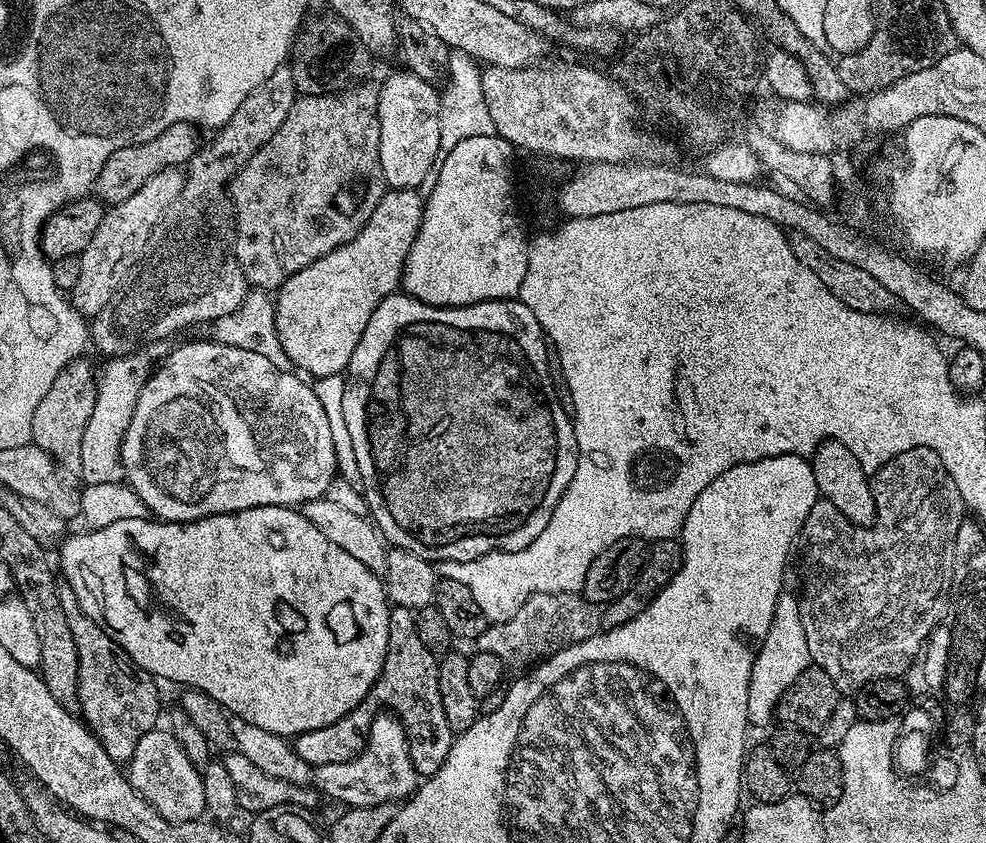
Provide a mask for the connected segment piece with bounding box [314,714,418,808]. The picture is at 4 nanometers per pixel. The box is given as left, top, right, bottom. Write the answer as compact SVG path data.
M380 714L373 719L371 728L368 729L368 742L364 745L362 754L350 762L338 762L327 764L314 769L314 788L317 793L329 796L332 800L344 804L348 808L365 808L366 806L378 806L389 802L403 802L416 791L418 777L416 767L410 758L408 749L408 736L404 733L404 727L399 720L391 714Z

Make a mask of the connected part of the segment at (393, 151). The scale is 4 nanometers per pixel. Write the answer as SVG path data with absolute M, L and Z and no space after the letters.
M399 70L385 78L379 85L378 122L380 123L380 165L384 183L389 189L421 187L424 179L433 175L440 151L440 92L431 80L423 80L413 72Z

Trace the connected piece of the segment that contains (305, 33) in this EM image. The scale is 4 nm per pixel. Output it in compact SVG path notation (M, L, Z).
M335 14L309 19L292 41L290 67L300 96L328 96L363 81L372 72L373 53L354 34L352 27Z

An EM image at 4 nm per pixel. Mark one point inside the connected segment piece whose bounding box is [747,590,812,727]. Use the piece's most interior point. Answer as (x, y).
(783, 655)

